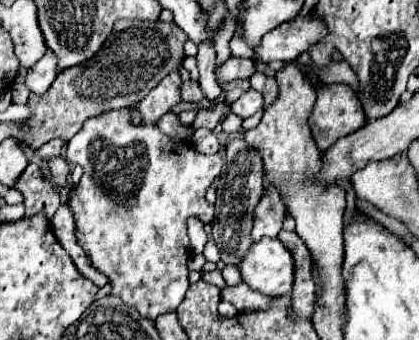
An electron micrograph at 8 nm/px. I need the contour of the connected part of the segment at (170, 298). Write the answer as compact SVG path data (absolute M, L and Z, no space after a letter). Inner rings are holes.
M177 70L169 72L159 86L155 86L133 110L109 110L97 118L85 120L85 126L67 142L67 162L83 166L81 182L73 190L69 208L75 214L77 238L79 244L87 250L87 256L95 268L109 276L113 294L121 296L123 302L133 304L141 316L155 320L159 314L175 310L187 288L187 258L189 258L189 238L187 238L187 218L197 216L201 222L213 220L213 206L205 200L205 190L221 174L223 158L221 154L203 156L199 164L189 164L189 182L183 182L187 176L187 164L173 164L175 160L171 148L163 148L163 132L157 128L157 122L163 114L171 112L173 106L181 102L181 76ZM133 114L141 114L141 122L133 124Z

